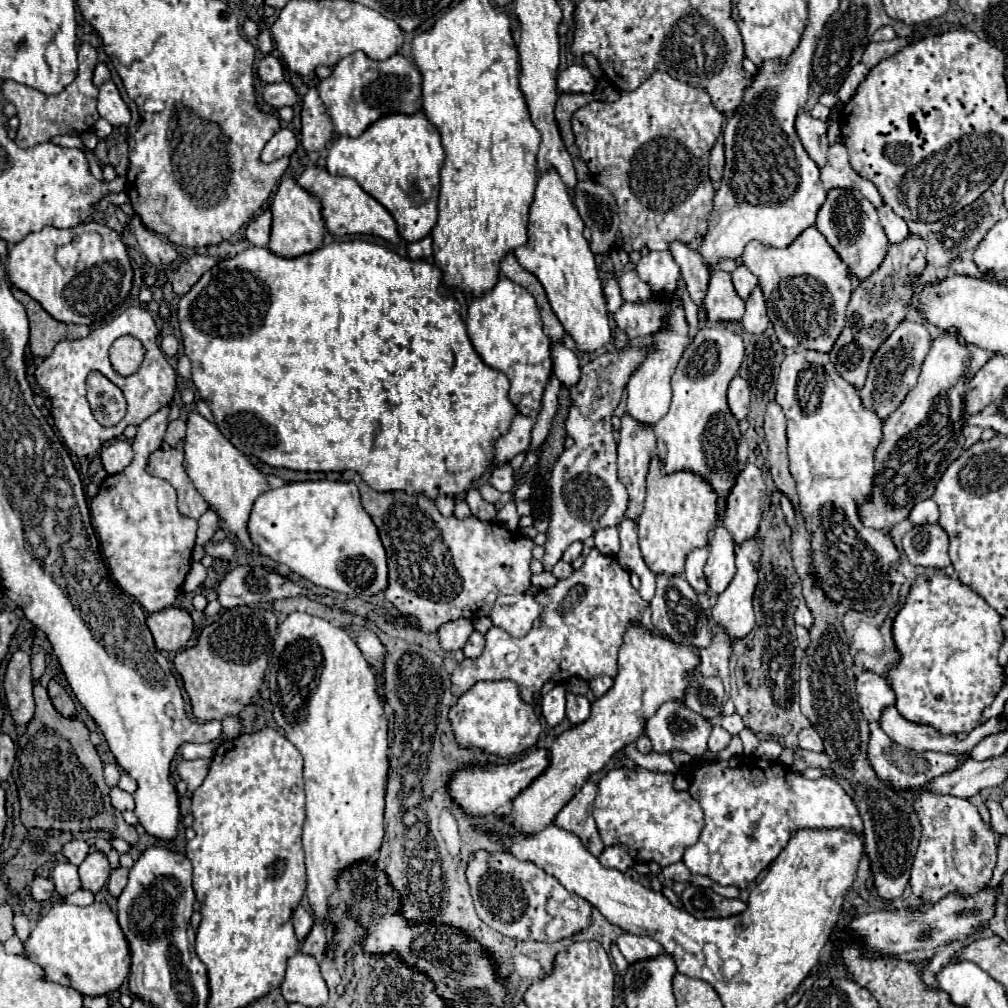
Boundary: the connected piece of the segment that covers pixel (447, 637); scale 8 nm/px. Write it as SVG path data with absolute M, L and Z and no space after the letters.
M456 619L450 621L448 625L442 625L438 629L438 637L440 637L440 645L444 651L458 651L464 647L464 643L468 641L468 637L472 635L474 625L468 619Z

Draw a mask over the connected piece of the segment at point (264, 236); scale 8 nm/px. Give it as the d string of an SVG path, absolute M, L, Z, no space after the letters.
M262 211L258 217L254 217L248 227L246 227L246 239L256 245L256 247L264 247L268 245L268 239L270 239L270 225L272 225L272 215L270 211Z

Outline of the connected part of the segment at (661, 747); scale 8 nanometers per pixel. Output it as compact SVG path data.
M666 701L648 721L646 721L646 727L644 727L644 733L650 737L652 741L652 749L656 753L674 753L674 751L680 751L680 753L688 753L690 757L698 759L706 753L706 741L712 733L712 721L706 719L704 715L688 709L686 703L682 701Z

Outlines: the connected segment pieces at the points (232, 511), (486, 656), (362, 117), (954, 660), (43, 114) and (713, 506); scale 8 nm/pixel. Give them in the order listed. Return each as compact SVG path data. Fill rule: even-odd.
M196 411L190 413L190 417L188 417L184 453L186 453L186 457L184 457L186 475L192 479L194 487L200 491L200 495L210 505L210 509L220 517L222 529L228 531L248 555L252 555L252 557L260 555L258 547L250 539L248 517L250 517L256 497L270 489L266 483L266 477L250 463L250 459L242 451L238 451L220 433L220 429L216 425L208 423Z
M596 549L590 551L582 569L574 571L568 579L560 579L554 587L542 589L536 597L544 607L544 613L534 629L526 637L516 639L506 631L492 627L486 633L486 649L482 655L478 659L464 659L454 669L452 695L460 697L478 681L512 679L518 683L524 701L532 703L534 695L548 679L560 683L572 675L578 675L584 681L598 675L614 677L618 671L616 655L626 625L640 619L648 605L630 585L628 571L624 571L614 557L604 557L602 553L596 553Z
M352 53L332 69L328 79L318 83L318 93L332 121L334 137L360 137L372 123L386 115L418 113L422 101L422 77L404 55L396 53L386 61L372 61L364 57L364 53ZM386 99L388 107L384 109Z
M926 573L918 575L918 577L914 579L914 583L910 585L910 591L908 591L908 595L906 595L906 601L904 601L902 609L898 611L898 615L894 617L894 623L892 623L892 639L894 639L894 645L896 645L898 653L900 653L900 661L888 669L888 677L886 677L886 679L890 681L890 685L892 685L894 693L896 693L896 709L898 709L898 713L900 713L904 719L912 721L912 723L934 727L934 729L936 729L940 735L944 735L944 737L946 737L946 735L956 735L956 733L970 733L972 729L980 727L980 725L984 723L982 711L992 705L996 693L998 693L998 691L1002 689L1002 685L1006 683L1004 667L998 663L998 651L1000 651L1000 645L1002 645L1002 639L1004 639L1004 631L1002 631L1000 619L1002 619L1002 617L1000 617L972 587L960 583L960 579L954 579L954 577L948 577L948 575L926 575Z
M88 43L78 47L78 77L72 81L72 85L68 85L62 93L58 95L44 95L32 87L14 83L14 81L4 81L2 83L2 93L4 97L16 105L18 109L18 119L20 119L20 127L18 127L18 135L16 135L16 145L20 147L32 147L36 143L46 143L56 135L72 135L72 137L80 137L88 131L92 131L94 123L100 119L98 111L96 111L96 97L98 97L98 89L92 83L92 75L94 75L94 67L98 65L98 57L96 57L96 49Z
M652 457L644 511L638 521L638 537L642 557L654 573L680 575L684 571L686 553L708 545L708 533L716 523L716 515L718 495L704 477L692 471L676 471L666 475L662 473L660 457Z

